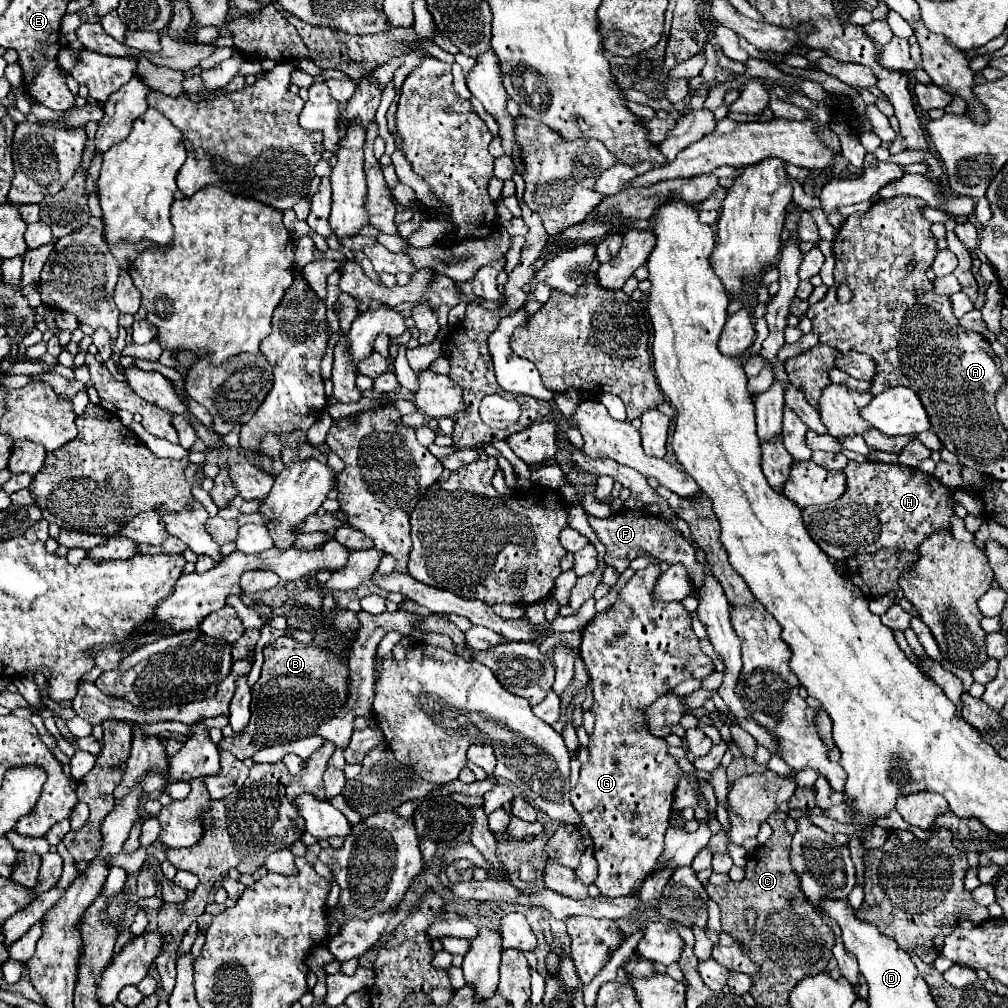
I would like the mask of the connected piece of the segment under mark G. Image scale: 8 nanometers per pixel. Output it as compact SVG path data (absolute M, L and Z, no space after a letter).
M658 564L638 570L620 590L616 604L608 612L596 614L594 620L588 622L580 644L580 656L590 672L594 690L592 712L596 726L588 746L590 758L580 766L580 780L570 792L570 802L580 814L594 842L594 858L598 862L598 878L594 884L602 896L610 898L628 896L632 888L638 890L638 886L642 886L644 872L656 866L656 860L664 850L664 832L670 824L672 792L676 790L678 776L682 774L676 760L668 754L666 740L656 740L656 736L648 736L648 732L644 732L642 708L688 678L702 680L714 672L712 660L702 654L698 638L692 632L690 612L686 612L680 602L664 604L652 600L652 584L656 584L656 576L660 576Z

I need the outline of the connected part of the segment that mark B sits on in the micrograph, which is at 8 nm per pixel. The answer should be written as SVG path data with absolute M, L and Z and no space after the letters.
M280 636L274 644L268 644L264 648L262 676L252 688L252 720L248 724L248 730L242 734L234 734L232 738L222 738L218 742L218 750L228 750L238 760L246 760L266 746L288 744L288 742L312 736L322 722L336 716L338 708L346 702L346 696L348 696L348 666L346 664L340 664L338 658L328 656L326 652L320 652L320 648L312 648L312 642L300 644L288 636Z

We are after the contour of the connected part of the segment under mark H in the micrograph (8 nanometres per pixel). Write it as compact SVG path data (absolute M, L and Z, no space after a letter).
M850 460L842 472L848 478L848 492L832 502L832 508L812 506L802 510L806 530L832 560L874 554L880 548L916 552L928 536L950 530L950 518L954 516L952 494L956 488L944 486L934 476L902 464L870 460L864 464Z

